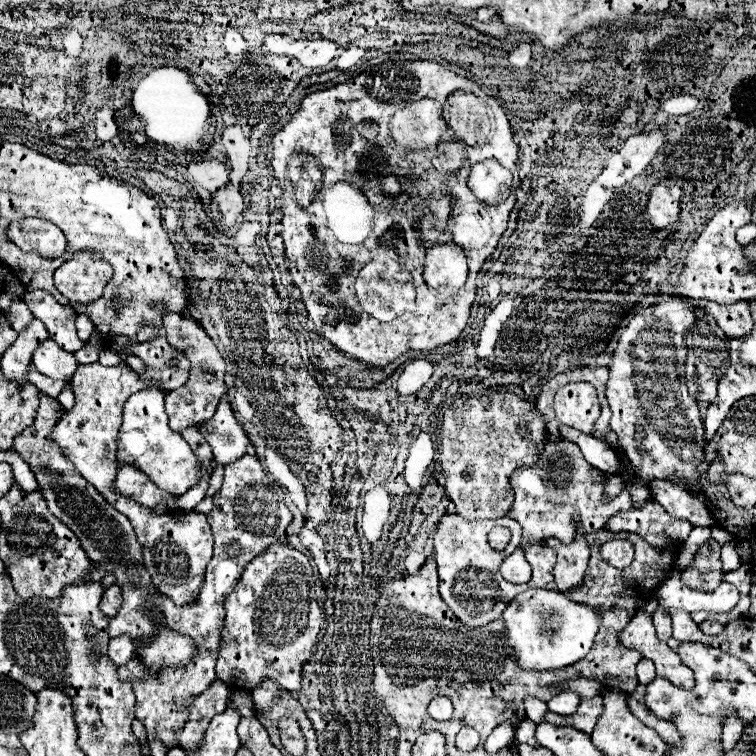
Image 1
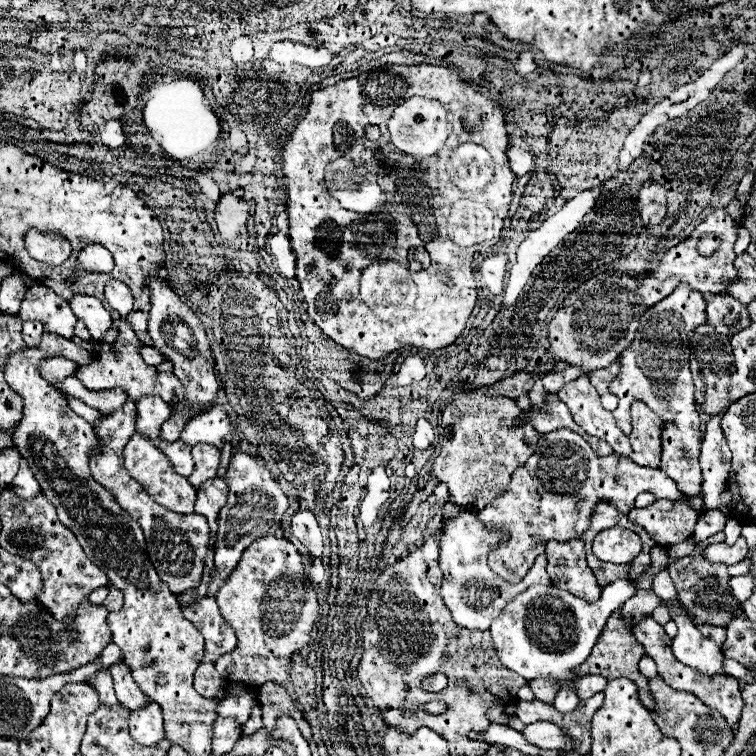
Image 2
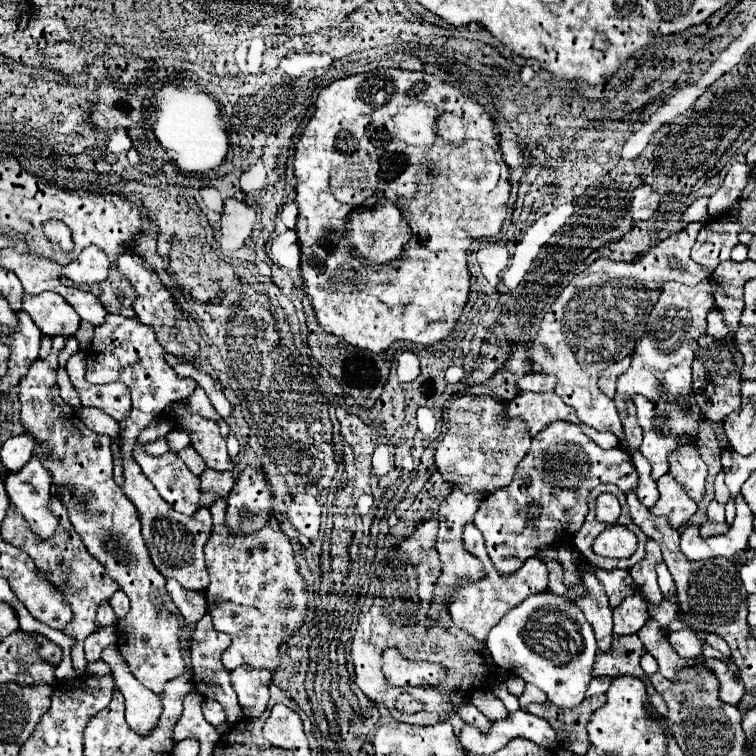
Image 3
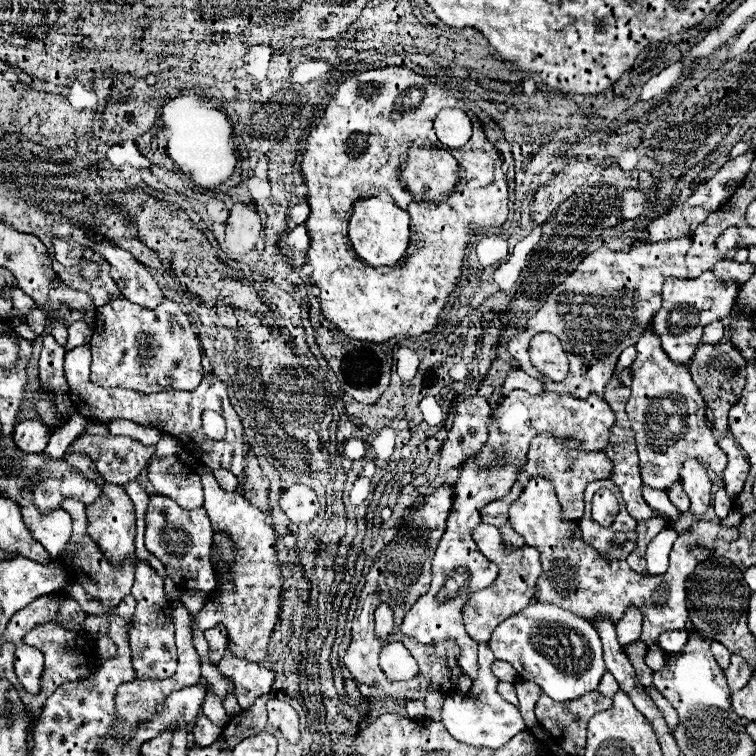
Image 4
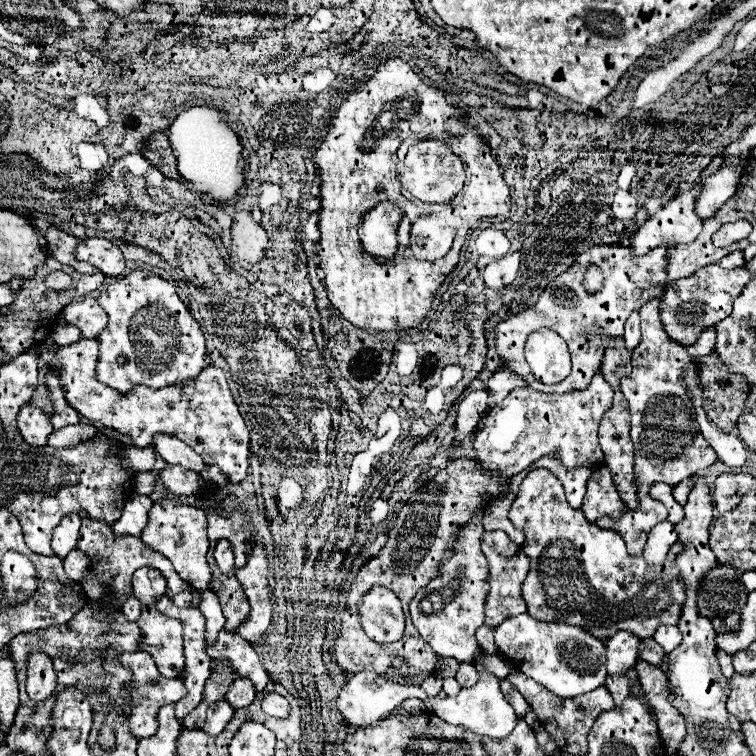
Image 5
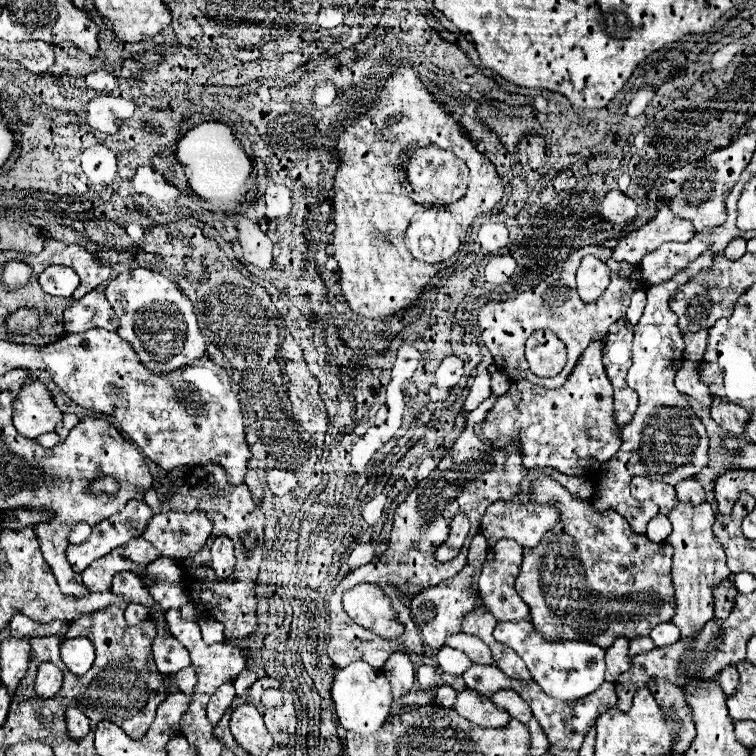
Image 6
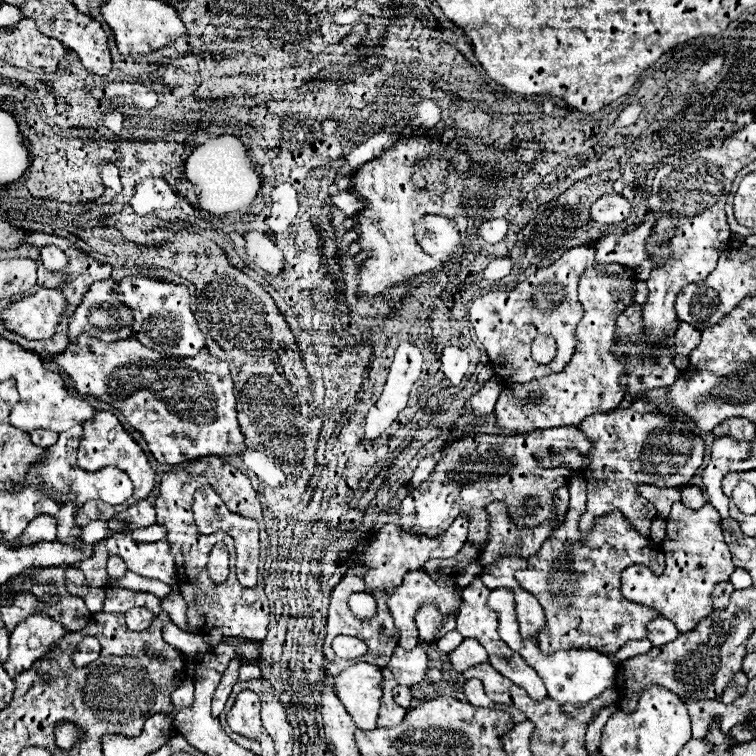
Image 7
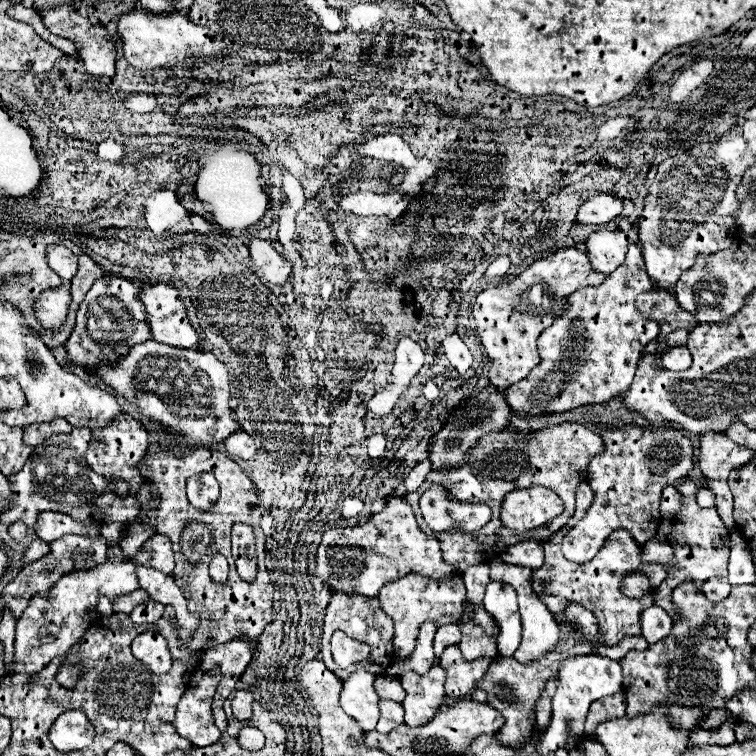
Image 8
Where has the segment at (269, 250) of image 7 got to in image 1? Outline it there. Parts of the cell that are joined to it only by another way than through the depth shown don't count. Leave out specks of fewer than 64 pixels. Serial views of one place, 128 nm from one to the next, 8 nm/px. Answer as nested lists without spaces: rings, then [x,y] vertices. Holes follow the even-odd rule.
[[[232,184],[219,189],[212,198],[212,212],[220,213],[220,224],[232,227],[243,221],[244,201],[240,190]]]

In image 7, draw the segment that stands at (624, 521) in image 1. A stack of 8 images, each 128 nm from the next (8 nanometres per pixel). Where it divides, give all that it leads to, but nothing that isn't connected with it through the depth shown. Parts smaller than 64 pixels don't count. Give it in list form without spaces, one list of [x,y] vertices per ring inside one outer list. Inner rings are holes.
[[[684,486],[682,488],[682,502],[692,508],[702,508],[704,504],[708,504],[708,500],[704,498],[704,492],[698,486]]]

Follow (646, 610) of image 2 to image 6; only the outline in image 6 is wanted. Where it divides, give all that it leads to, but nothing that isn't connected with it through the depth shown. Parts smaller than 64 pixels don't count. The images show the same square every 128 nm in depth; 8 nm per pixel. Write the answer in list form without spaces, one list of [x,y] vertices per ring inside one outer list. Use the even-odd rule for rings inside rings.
[[[618,638],[608,650],[606,650],[606,682],[616,682],[624,670],[630,666],[628,656],[628,638]]]

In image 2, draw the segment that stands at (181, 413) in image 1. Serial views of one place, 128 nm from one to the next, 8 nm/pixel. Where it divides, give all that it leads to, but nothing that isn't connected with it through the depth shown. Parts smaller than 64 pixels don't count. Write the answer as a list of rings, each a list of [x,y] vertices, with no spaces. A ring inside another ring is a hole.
[[[146,278],[148,288],[150,288],[150,318],[148,318],[148,334],[154,340],[154,346],[158,350],[162,350],[164,354],[168,354],[168,358],[174,362],[174,374],[180,378],[180,382],[186,386],[186,396],[184,398],[174,398],[172,406],[172,418],[166,420],[162,424],[162,432],[160,438],[168,444],[176,442],[180,438],[180,430],[182,426],[186,426],[186,422],[190,418],[180,416],[180,412],[186,406],[196,406],[198,410],[206,410],[206,406],[212,402],[214,394],[218,392],[218,382],[214,376],[214,354],[210,350],[210,340],[206,336],[204,324],[198,320],[198,316],[174,294],[174,290],[160,278]]]

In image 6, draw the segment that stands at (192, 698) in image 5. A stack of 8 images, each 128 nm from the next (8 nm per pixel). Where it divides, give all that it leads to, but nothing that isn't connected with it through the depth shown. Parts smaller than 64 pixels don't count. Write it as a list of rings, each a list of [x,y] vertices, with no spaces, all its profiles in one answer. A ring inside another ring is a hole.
[[[128,572],[114,574],[112,592],[114,592],[114,594],[124,594],[124,596],[130,598],[132,602],[140,602],[140,604],[144,604],[144,606],[152,606],[152,596],[144,590],[142,580],[140,580],[136,574],[128,574]],[[188,666],[186,670],[180,670],[174,678],[178,682],[178,688],[184,690],[184,694],[190,696],[194,692],[194,686],[196,686],[196,668],[194,666]]]

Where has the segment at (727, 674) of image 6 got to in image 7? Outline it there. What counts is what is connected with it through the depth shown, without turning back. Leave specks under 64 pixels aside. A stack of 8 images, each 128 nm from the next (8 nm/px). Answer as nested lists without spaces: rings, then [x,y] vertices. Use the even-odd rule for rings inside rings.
[[[736,674],[732,684],[728,684],[728,690],[724,692],[724,698],[720,698],[720,700],[724,704],[732,704],[734,700],[738,700],[740,696],[746,694],[746,686],[748,686],[748,678],[744,674]]]

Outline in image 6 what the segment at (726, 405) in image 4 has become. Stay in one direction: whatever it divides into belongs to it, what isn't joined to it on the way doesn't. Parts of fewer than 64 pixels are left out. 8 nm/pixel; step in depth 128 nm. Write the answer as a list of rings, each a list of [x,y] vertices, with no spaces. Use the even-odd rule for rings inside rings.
[[[714,402],[710,414],[730,434],[742,434],[750,420],[750,414],[740,410],[740,406],[720,406],[720,402]]]

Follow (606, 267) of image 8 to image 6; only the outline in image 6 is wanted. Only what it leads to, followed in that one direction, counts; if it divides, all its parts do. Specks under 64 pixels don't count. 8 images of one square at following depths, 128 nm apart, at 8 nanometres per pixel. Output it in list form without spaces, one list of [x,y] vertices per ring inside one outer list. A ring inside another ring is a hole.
[[[664,206],[642,228],[630,232],[626,238],[620,238],[612,248],[612,258],[638,266],[646,254],[654,252],[664,242],[688,242],[694,234],[689,220],[672,216],[672,212]]]

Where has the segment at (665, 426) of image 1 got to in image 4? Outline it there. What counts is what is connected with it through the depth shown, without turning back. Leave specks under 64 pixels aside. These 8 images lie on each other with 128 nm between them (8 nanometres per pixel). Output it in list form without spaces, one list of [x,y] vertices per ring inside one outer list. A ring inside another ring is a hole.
[[[706,270],[702,276],[694,280],[668,278],[662,290],[662,308],[656,312],[652,320],[652,326],[660,334],[666,354],[670,354],[674,362],[688,362],[700,344],[704,326],[716,320],[724,320],[730,314],[736,296],[738,284],[716,278],[712,270]],[[688,460],[684,462],[682,470],[680,470],[680,482],[690,498],[690,514],[700,520],[702,514],[708,510],[710,506],[710,478],[706,474],[706,468],[702,464],[698,464],[696,460]]]

